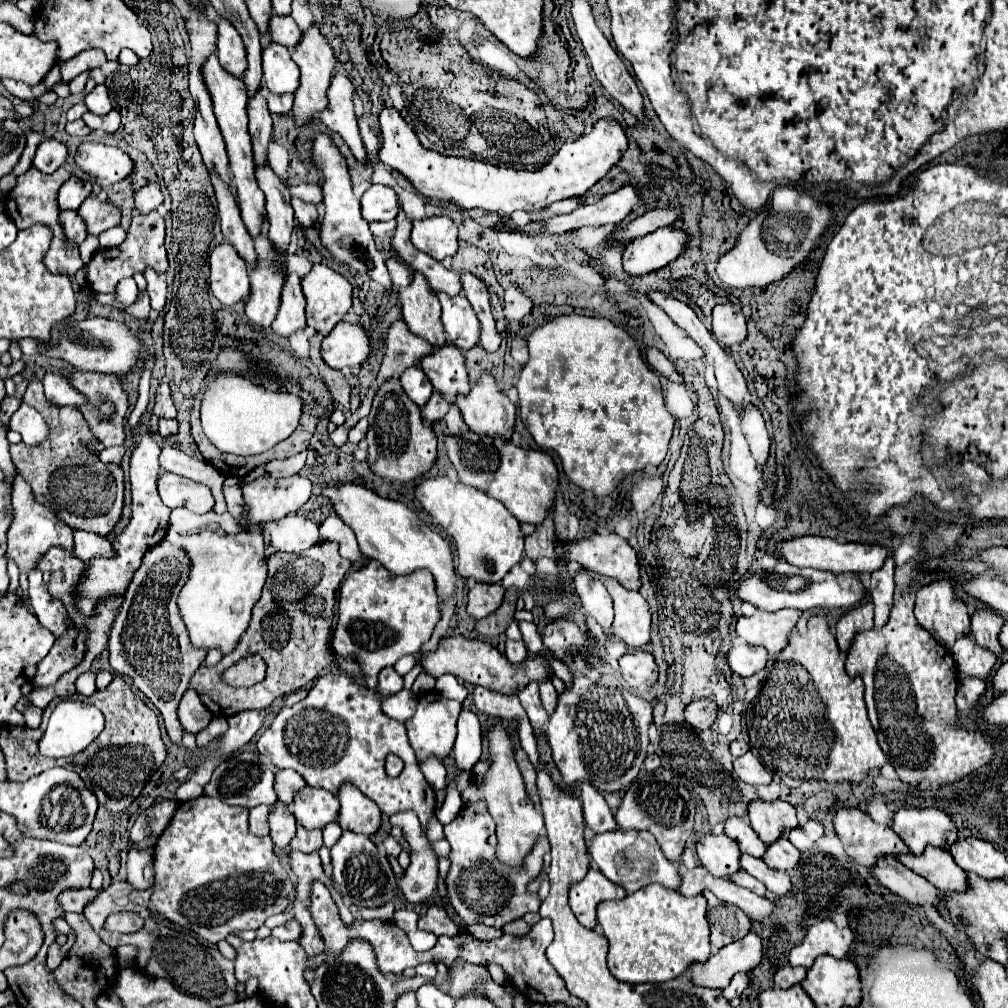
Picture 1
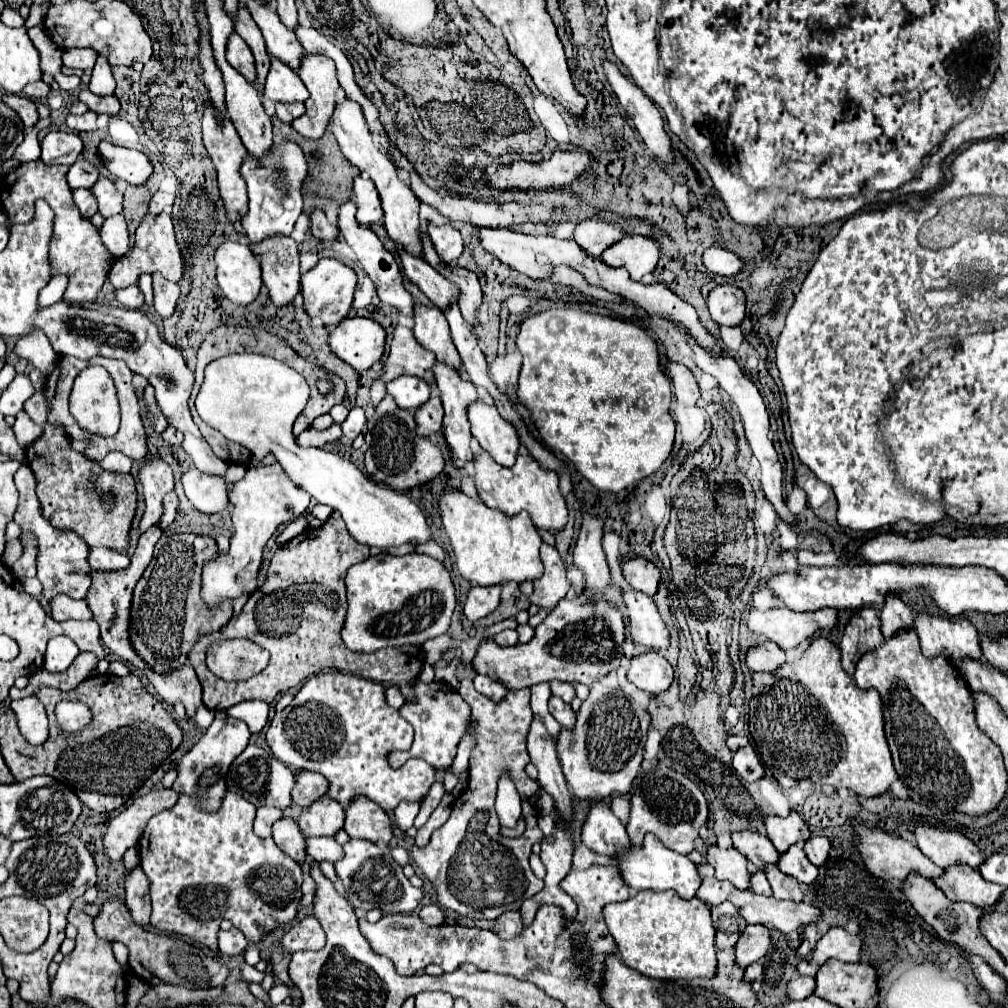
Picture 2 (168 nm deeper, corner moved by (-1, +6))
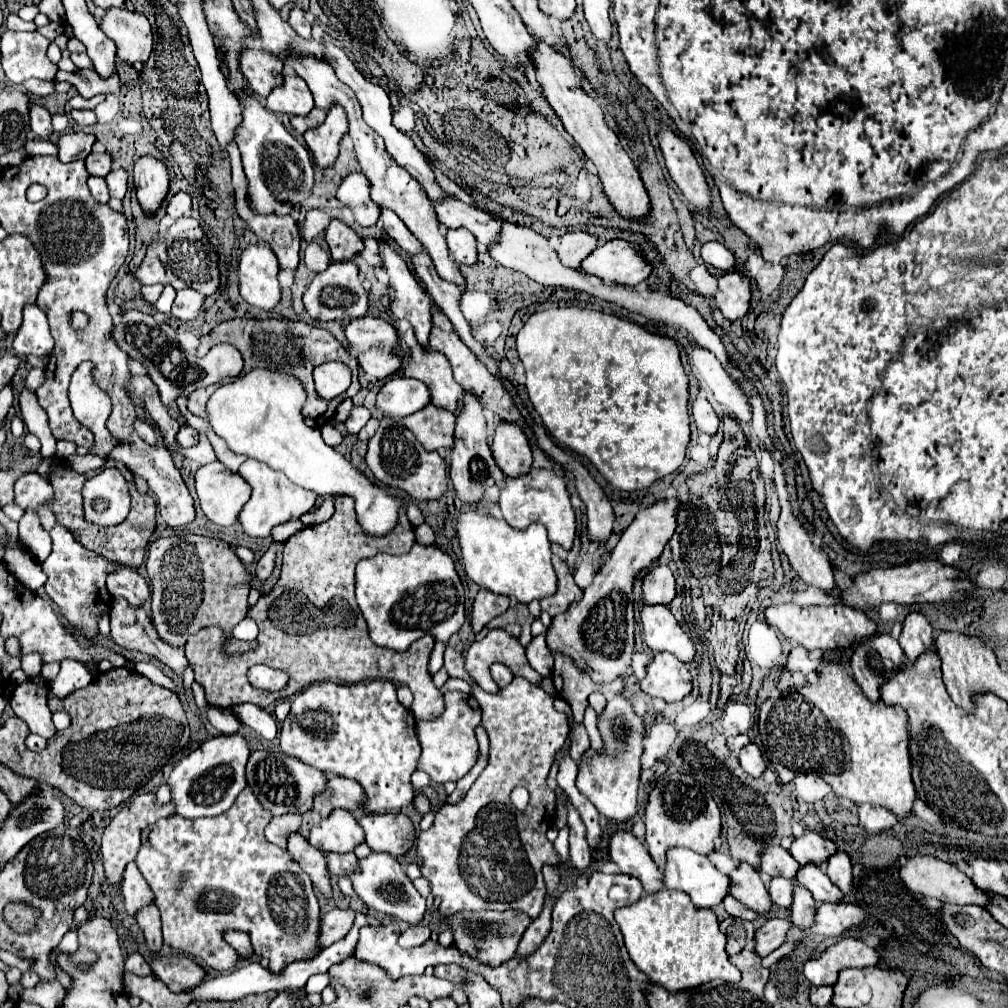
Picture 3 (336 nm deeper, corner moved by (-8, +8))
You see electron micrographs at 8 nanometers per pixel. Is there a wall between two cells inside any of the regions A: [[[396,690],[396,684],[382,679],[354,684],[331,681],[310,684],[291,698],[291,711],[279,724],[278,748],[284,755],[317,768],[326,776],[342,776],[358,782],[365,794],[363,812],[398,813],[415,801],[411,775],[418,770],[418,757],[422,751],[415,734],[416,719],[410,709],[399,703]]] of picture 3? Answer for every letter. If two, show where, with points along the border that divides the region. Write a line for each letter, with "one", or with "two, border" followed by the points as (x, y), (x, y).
A: one

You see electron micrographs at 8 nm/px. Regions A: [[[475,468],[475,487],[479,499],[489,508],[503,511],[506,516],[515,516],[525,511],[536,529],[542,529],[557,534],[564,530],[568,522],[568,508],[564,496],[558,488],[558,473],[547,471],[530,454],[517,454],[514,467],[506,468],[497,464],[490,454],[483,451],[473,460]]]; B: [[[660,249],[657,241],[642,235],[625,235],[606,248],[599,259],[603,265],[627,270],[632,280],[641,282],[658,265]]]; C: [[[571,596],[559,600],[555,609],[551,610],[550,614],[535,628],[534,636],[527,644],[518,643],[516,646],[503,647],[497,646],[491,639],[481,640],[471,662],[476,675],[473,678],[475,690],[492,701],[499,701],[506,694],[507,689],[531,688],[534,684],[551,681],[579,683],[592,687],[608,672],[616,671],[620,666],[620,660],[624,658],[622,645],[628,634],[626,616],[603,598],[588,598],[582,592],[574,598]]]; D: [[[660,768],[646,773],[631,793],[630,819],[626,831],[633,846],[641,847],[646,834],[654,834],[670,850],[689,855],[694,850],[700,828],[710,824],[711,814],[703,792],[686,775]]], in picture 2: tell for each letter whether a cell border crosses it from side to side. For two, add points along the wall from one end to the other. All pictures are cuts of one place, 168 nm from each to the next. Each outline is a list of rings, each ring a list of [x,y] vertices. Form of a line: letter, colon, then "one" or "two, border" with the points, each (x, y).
A: one
B: one
C: two, border (475, 673), (489, 675), (506, 689)
D: one

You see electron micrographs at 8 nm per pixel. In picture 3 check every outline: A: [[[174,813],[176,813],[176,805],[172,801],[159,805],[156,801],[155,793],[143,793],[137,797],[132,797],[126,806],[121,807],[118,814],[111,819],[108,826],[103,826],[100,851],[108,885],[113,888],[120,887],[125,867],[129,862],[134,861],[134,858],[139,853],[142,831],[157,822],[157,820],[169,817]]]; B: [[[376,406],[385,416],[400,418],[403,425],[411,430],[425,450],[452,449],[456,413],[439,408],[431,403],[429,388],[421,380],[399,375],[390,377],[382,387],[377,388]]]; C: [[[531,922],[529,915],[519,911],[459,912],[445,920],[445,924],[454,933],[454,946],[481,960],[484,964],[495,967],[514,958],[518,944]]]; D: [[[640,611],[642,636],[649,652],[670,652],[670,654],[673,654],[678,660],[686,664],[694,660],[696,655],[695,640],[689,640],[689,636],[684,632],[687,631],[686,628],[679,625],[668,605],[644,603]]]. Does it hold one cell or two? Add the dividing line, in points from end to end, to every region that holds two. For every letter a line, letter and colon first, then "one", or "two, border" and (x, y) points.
A: one
B: two, border (430, 403), (427, 403), (413, 413), (405, 415), (401, 419)
C: one
D: one

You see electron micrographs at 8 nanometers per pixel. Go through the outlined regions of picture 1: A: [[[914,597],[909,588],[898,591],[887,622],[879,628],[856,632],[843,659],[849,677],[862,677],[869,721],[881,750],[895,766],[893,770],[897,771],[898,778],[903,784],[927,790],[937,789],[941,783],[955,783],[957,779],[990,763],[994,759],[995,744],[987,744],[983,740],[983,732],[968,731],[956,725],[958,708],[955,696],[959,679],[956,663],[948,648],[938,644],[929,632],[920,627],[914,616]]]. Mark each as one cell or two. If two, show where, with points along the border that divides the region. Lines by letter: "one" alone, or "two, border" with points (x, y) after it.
A: one

